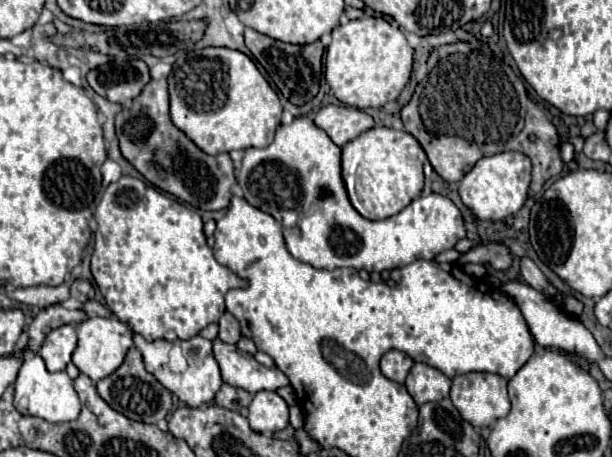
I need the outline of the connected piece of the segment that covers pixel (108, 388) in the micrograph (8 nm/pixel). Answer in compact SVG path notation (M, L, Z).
M131 347L123 365L111 373L109 377L101 379L95 383L99 395L107 401L109 407L113 407L115 411L123 413L125 417L133 419L133 421L143 421L143 423L157 423L161 419L165 419L173 407L173 401L171 401L171 393L143 367L143 359L141 359L141 353Z

